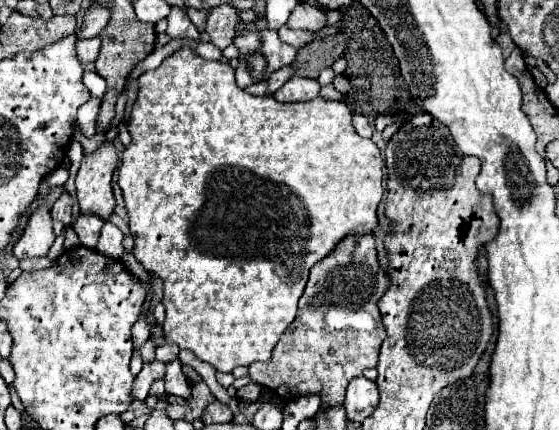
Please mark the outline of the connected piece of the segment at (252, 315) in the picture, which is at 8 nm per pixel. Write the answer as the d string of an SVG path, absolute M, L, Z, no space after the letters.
M181 48L167 56L157 70L139 76L139 96L131 112L129 134L131 144L125 148L119 166L119 188L123 190L125 206L129 212L129 230L135 240L135 258L145 270L163 280L165 296L165 340L179 348L191 350L199 360L211 364L219 372L231 372L235 366L249 366L251 362L267 362L281 334L289 328L297 314L297 300L309 278L315 262L327 258L333 248L349 234L375 232L379 228L377 206L383 198L383 156L369 138L361 138L351 122L351 110L345 102L325 100L317 96L309 102L283 104L273 96L251 96L235 84L235 70L227 62L205 60L191 48Z

